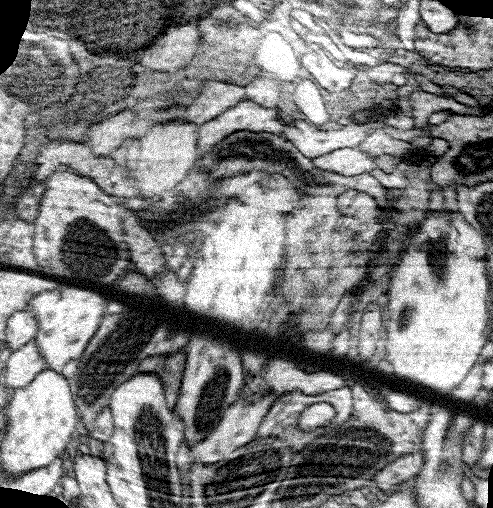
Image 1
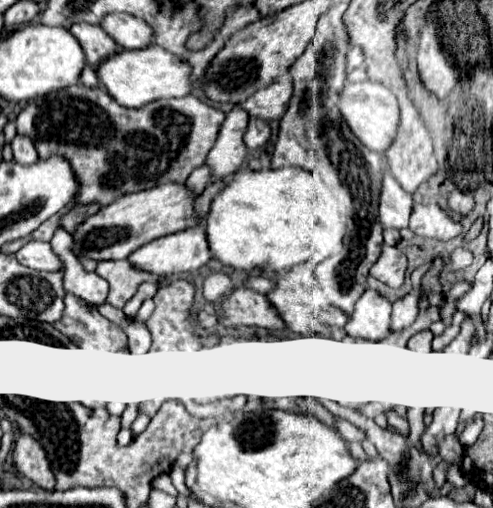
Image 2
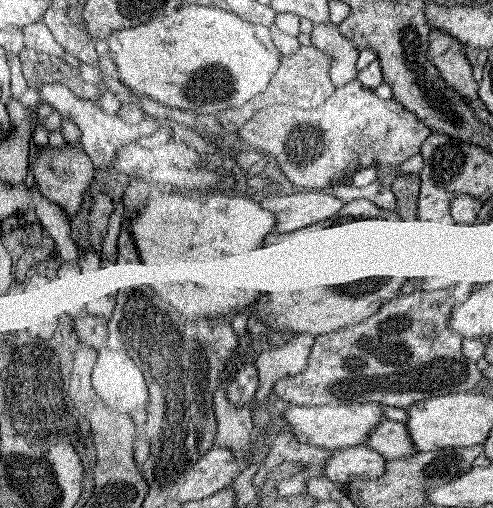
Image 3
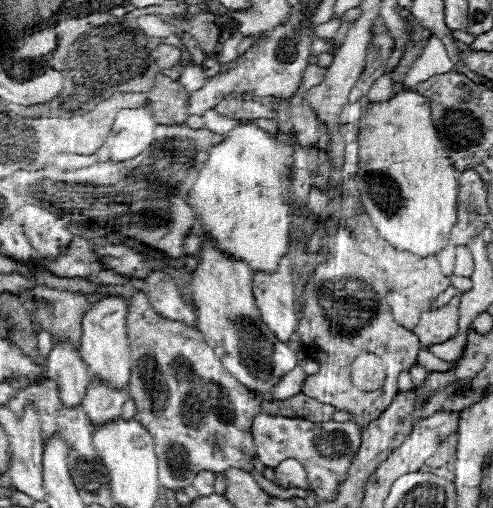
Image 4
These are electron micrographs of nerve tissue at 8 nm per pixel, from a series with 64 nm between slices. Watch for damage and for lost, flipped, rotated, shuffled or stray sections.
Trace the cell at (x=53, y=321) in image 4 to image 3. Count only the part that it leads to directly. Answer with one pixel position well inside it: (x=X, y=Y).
(x=283, y=449)

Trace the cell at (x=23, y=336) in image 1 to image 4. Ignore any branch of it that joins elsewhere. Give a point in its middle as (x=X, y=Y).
(x=67, y=365)

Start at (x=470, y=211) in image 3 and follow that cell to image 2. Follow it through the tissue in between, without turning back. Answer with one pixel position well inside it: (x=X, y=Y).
(x=35, y=255)

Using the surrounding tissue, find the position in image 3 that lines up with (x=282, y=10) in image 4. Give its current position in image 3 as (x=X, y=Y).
(x=6, y=162)

